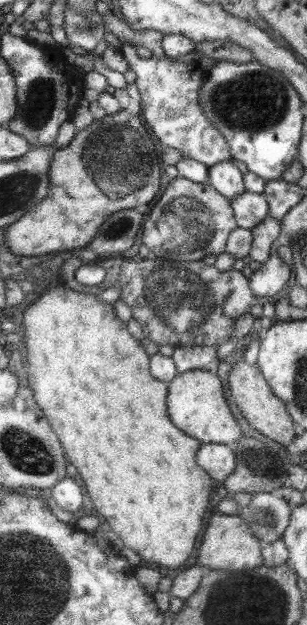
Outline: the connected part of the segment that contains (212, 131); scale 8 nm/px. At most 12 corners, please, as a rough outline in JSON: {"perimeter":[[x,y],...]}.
{"perimeter":[[119,48],[160,143],[207,168],[232,160],[205,118],[206,65]]}

